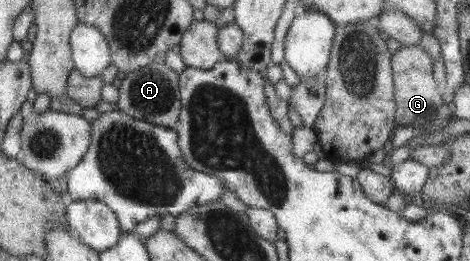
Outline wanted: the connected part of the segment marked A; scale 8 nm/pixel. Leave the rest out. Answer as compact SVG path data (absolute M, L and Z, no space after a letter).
M155 60L143 67L133 67L131 71L120 77L119 97L116 101L120 112L151 125L174 128L177 124L179 110L181 110L178 92L179 79L175 71L169 69L163 62Z

